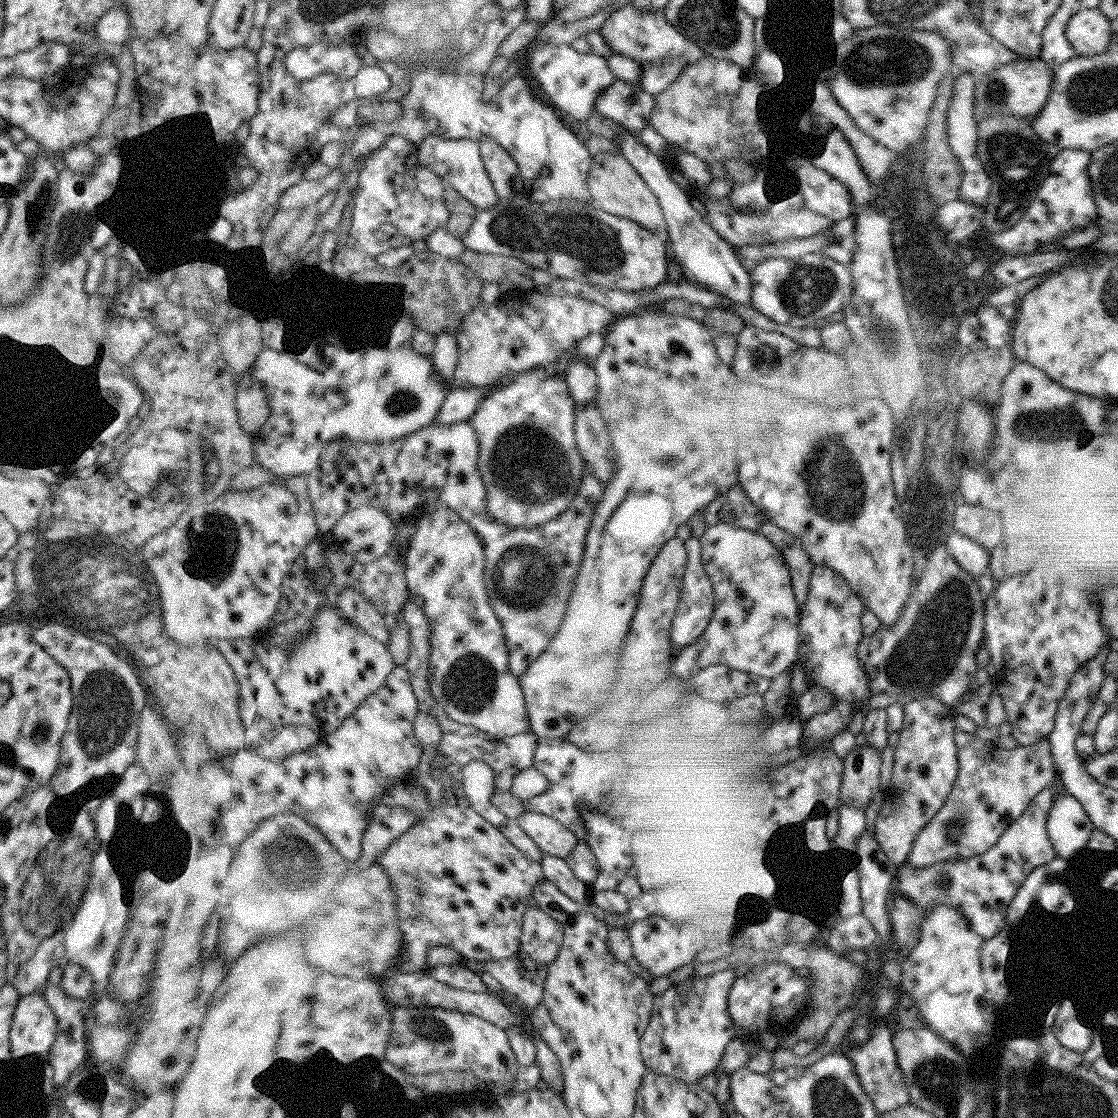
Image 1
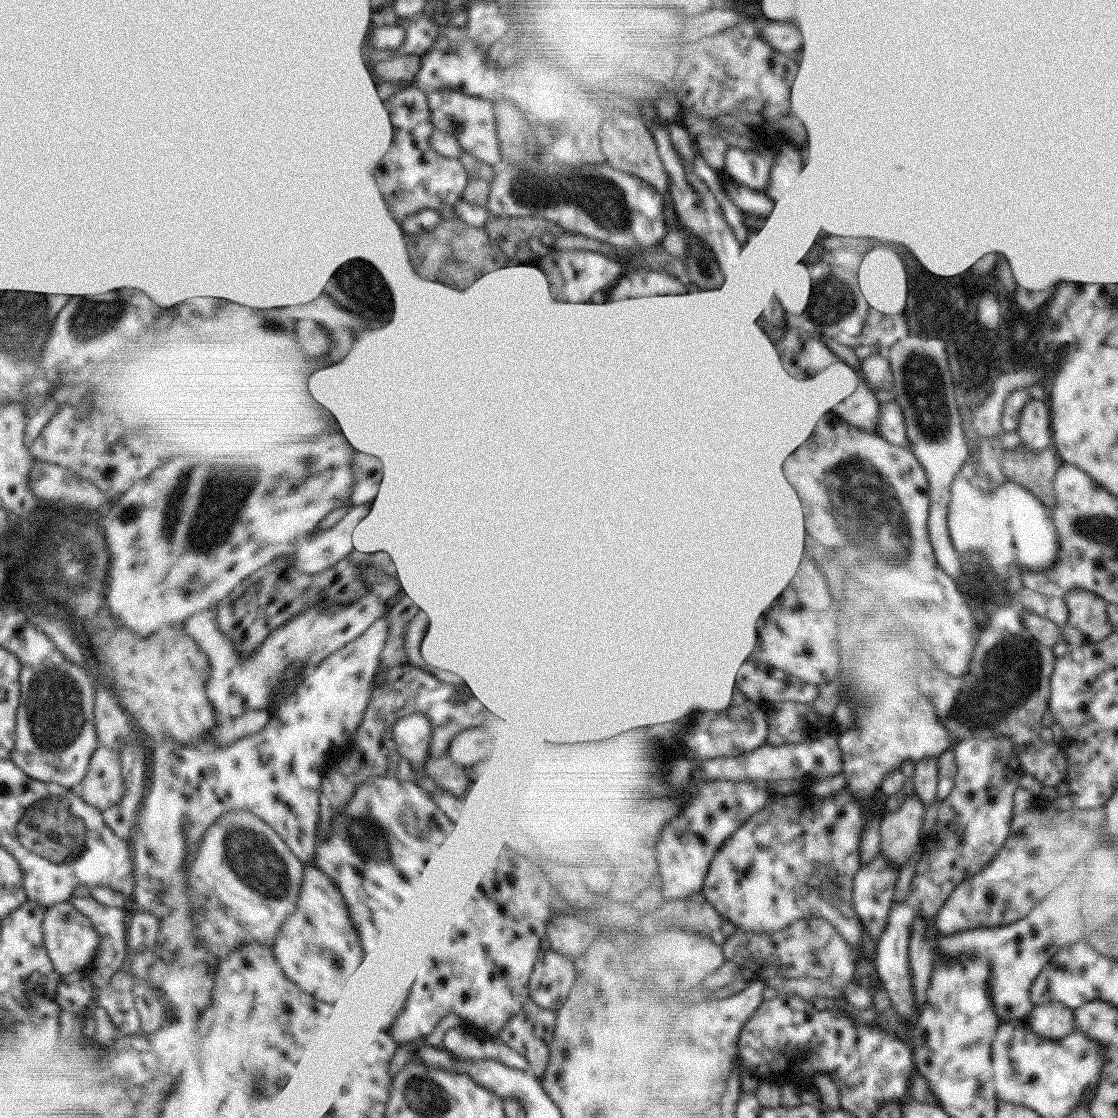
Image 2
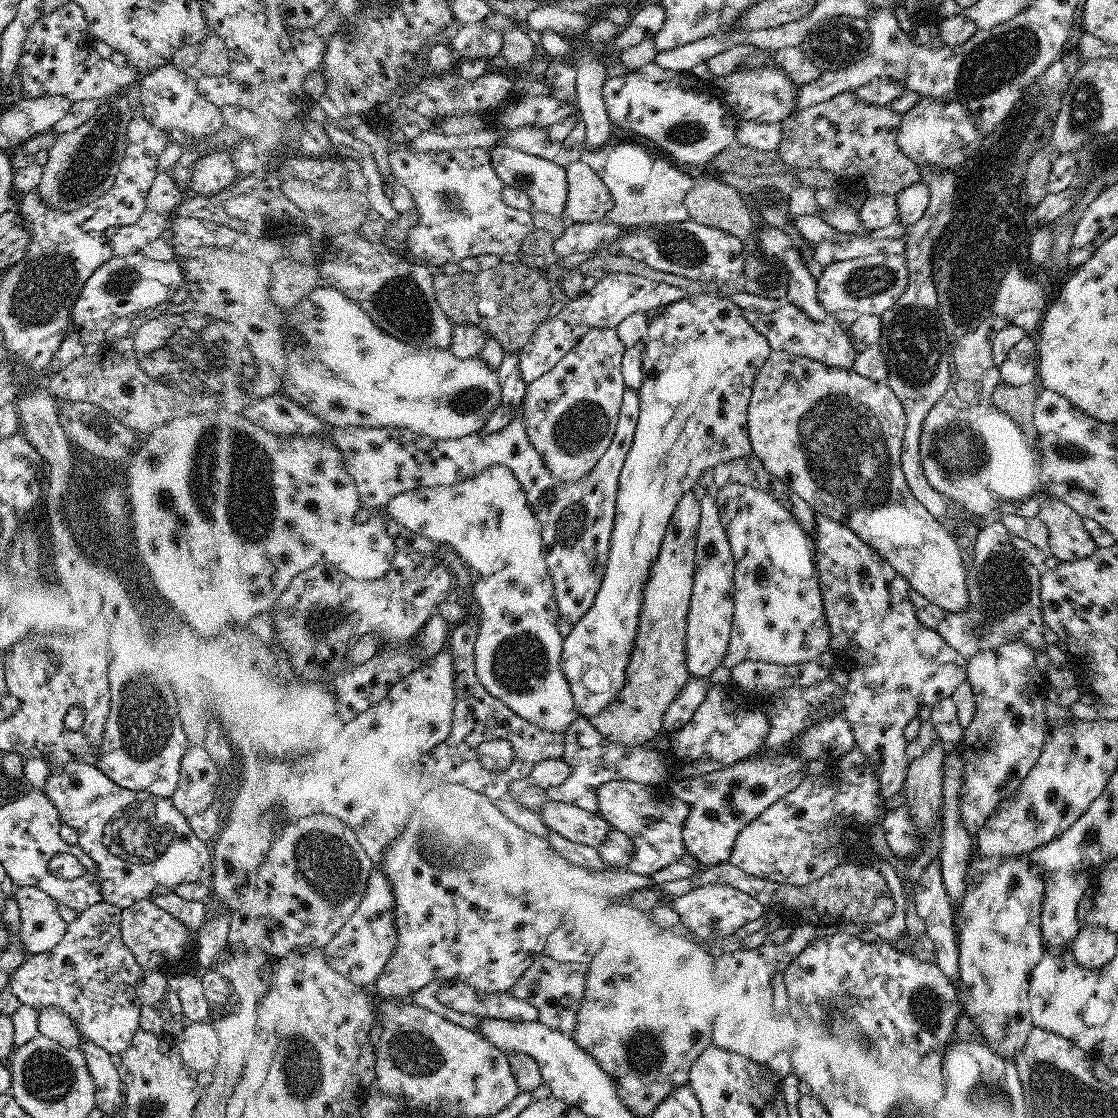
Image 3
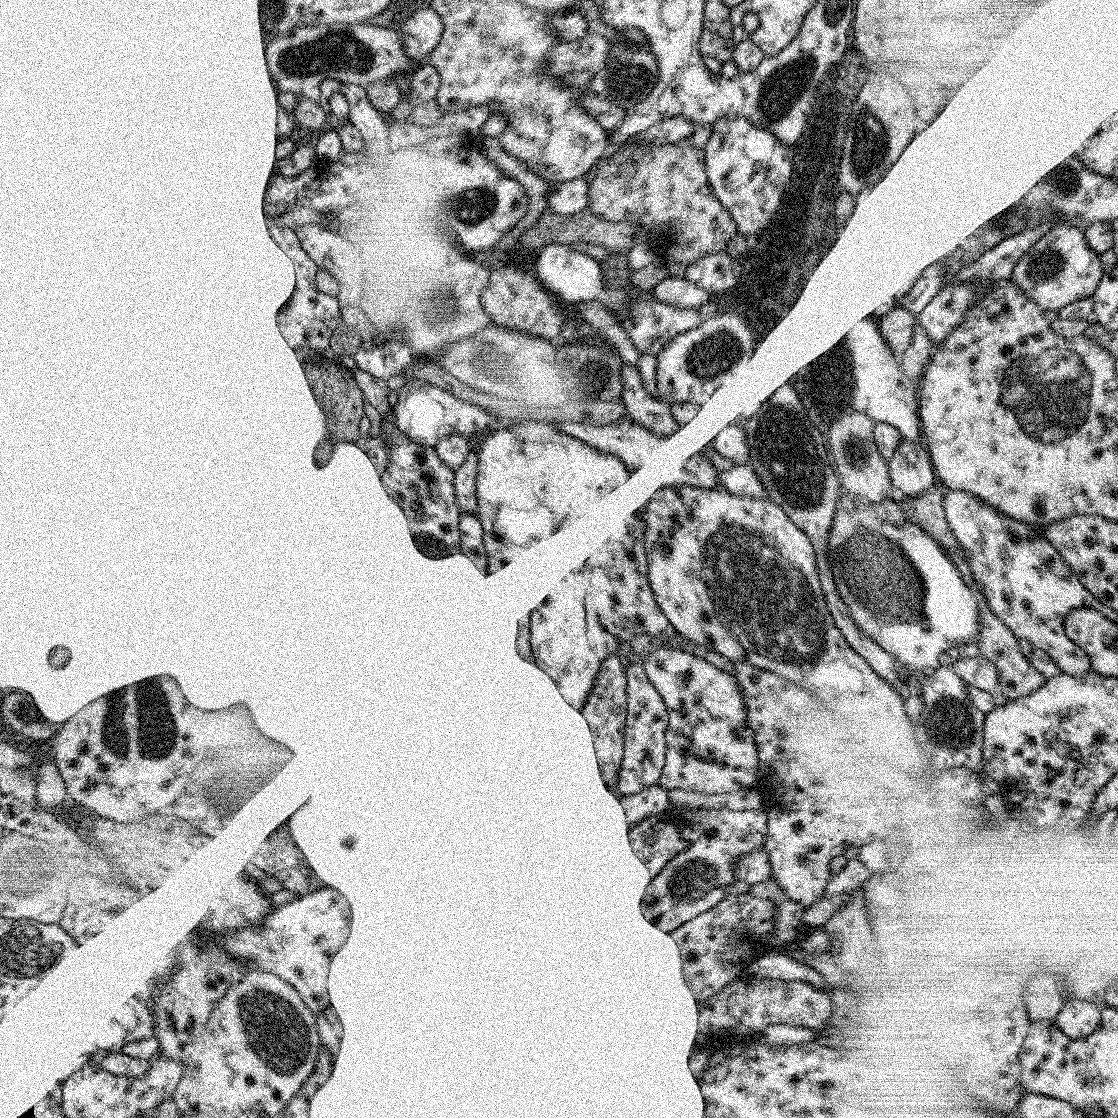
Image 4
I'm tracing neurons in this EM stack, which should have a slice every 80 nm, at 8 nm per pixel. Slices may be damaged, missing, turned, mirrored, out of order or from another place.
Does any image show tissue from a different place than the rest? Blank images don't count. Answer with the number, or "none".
none

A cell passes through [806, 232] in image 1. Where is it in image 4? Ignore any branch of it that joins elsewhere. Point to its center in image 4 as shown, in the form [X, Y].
[717, 273]

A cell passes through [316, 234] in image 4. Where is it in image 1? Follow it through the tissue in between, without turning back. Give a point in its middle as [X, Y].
[462, 163]

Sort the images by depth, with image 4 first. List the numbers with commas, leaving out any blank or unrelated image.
4, 3, 2, 1

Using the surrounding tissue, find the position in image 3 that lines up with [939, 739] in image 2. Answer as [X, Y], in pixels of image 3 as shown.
[952, 668]

